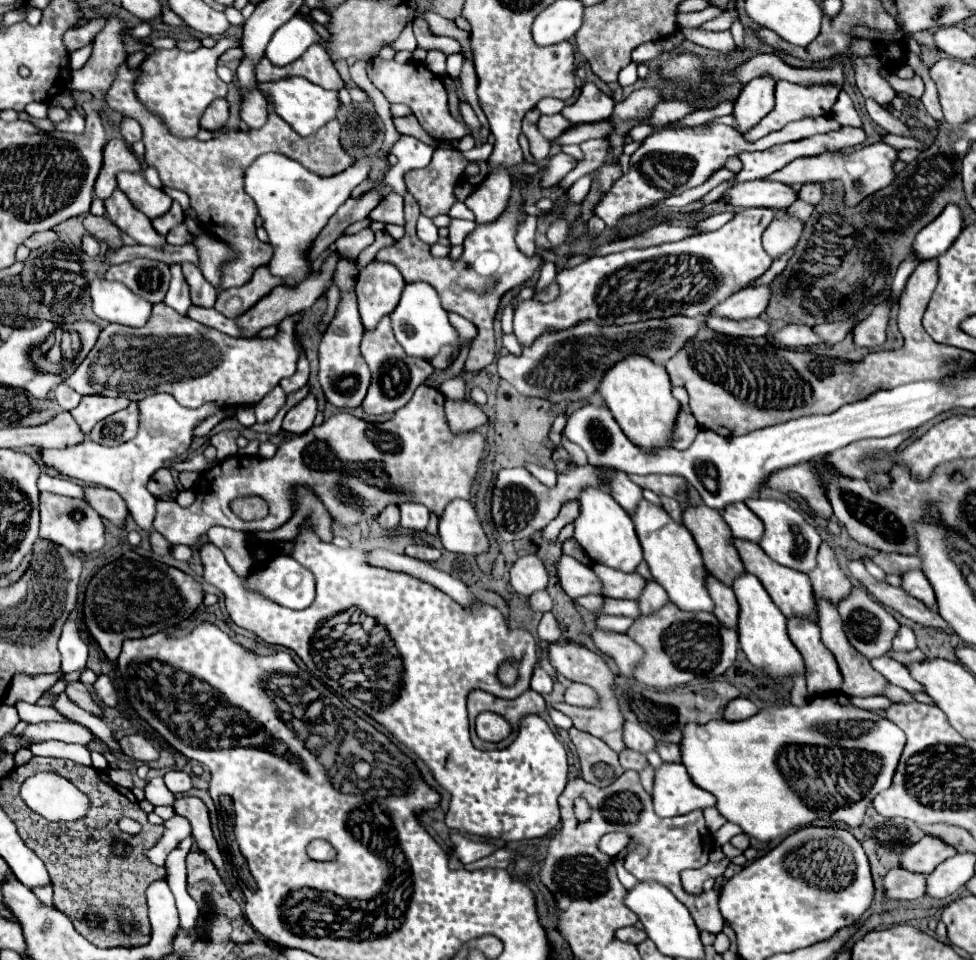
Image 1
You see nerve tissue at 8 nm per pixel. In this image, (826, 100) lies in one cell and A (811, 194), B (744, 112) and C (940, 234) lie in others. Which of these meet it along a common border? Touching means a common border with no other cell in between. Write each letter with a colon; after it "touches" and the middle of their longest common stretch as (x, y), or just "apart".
A: apart
B: touches (768, 111)
C: apart

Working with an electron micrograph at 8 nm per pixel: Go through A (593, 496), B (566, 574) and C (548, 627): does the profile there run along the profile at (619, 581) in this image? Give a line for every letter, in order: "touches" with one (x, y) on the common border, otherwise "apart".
A: touches (613, 568)
B: touches (599, 579)
C: apart

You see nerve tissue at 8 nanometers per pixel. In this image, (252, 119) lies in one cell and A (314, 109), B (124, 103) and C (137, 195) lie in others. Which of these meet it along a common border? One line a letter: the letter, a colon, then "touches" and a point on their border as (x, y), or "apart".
A: touches (266, 94)
B: touches (266, 119)
C: apart

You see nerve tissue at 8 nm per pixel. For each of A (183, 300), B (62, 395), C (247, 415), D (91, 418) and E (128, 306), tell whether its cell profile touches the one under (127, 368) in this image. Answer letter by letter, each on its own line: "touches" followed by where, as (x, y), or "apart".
A: touches (174, 309)
B: touches (73, 388)
C: touches (246, 405)
D: touches (107, 395)
E: touches (130, 325)

